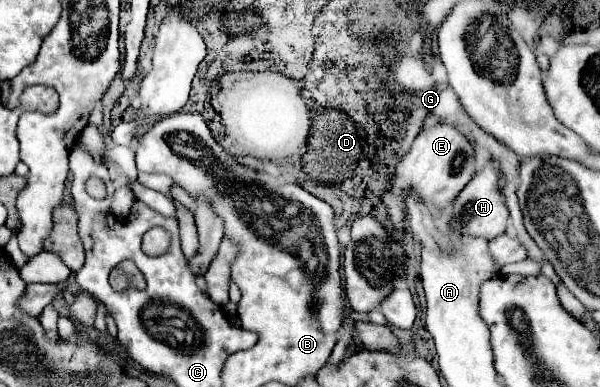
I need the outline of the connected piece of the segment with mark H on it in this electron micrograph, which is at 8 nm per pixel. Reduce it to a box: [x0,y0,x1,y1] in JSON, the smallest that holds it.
[449,161,509,241]

